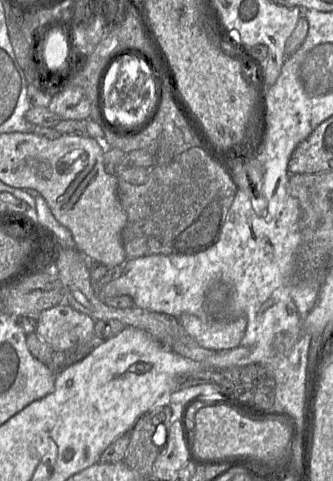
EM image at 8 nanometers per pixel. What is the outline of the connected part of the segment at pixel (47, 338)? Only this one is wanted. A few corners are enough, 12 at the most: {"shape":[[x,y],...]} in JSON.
{"shape":[[67,304],[37,316],[35,333],[54,351],[94,334],[95,320]]}

